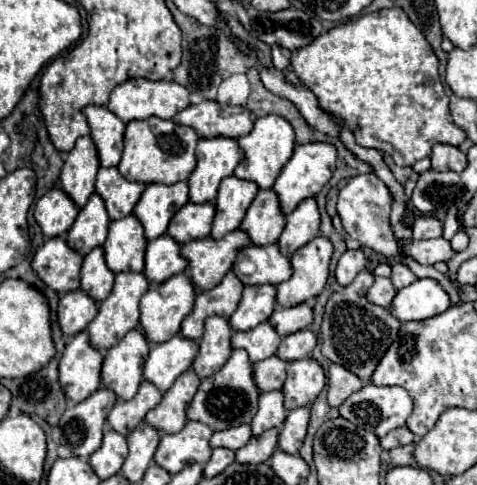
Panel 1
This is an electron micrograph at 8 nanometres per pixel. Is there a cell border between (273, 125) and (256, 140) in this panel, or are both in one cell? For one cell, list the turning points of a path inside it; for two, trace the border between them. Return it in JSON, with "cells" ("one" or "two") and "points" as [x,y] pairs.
{"cells":"one","points":[[263,133]]}

